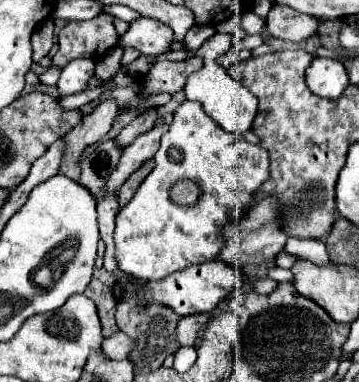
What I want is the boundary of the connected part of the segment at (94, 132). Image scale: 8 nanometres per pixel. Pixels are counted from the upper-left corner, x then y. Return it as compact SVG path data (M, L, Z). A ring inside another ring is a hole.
M100 103L90 115L82 117L78 127L64 135L66 149L62 153L60 173L72 181L80 181L80 157L86 147L102 141L116 119L114 103Z

